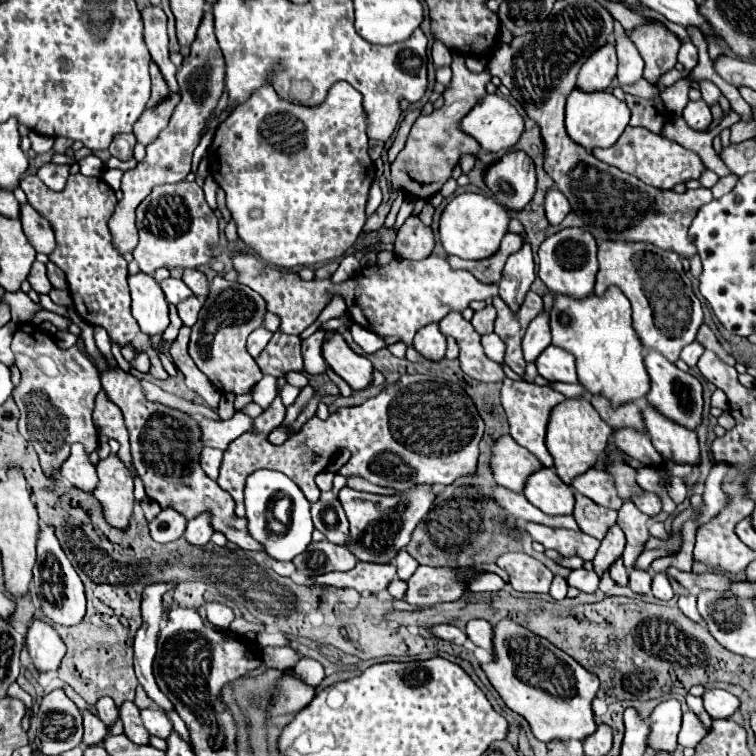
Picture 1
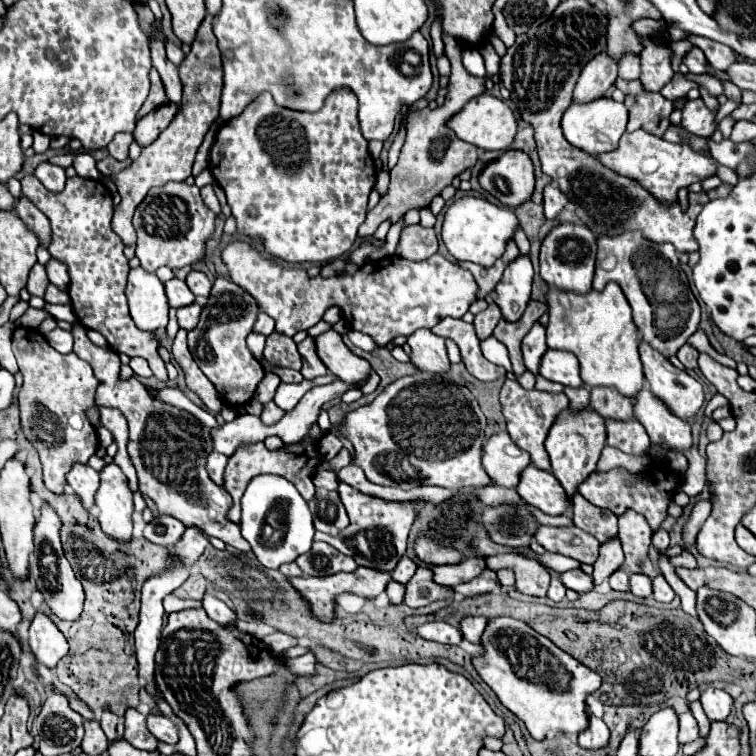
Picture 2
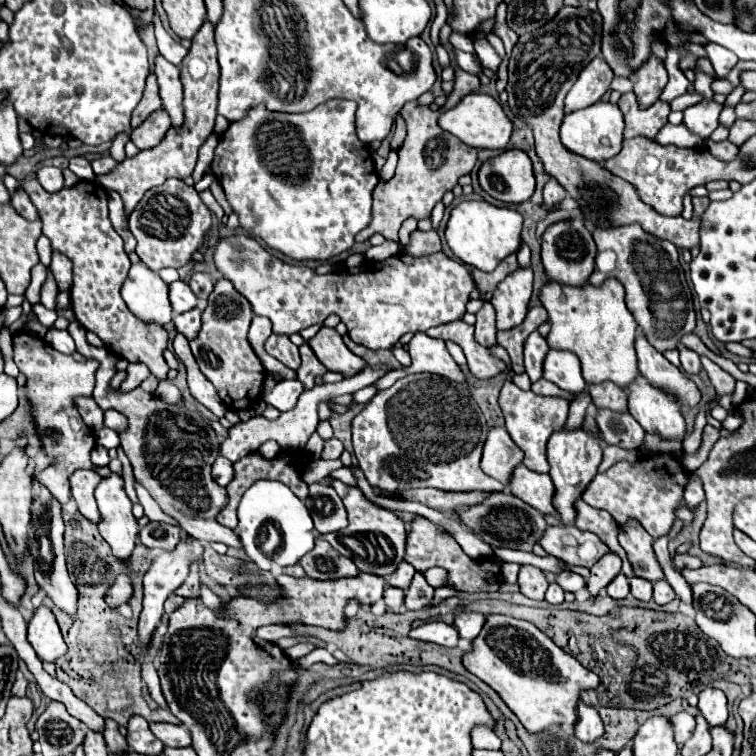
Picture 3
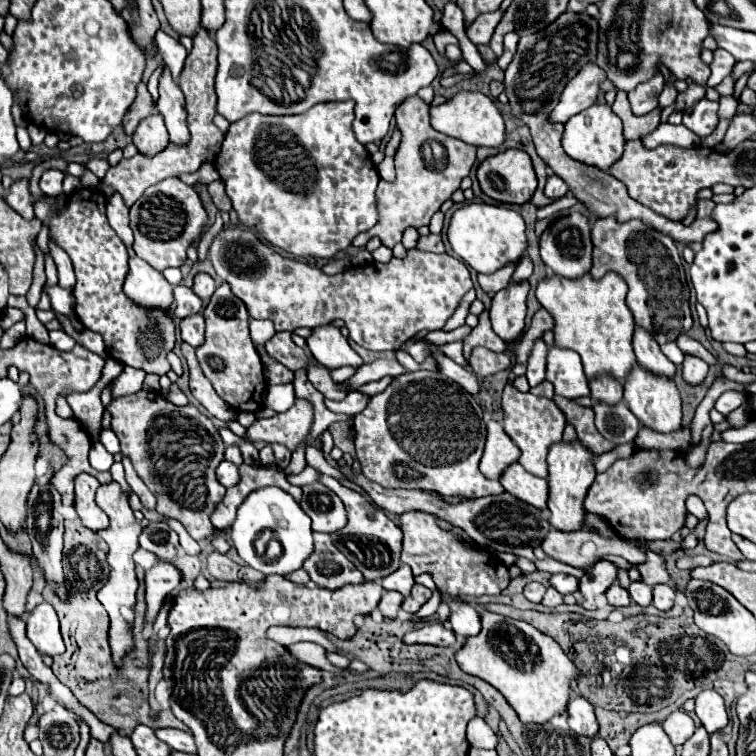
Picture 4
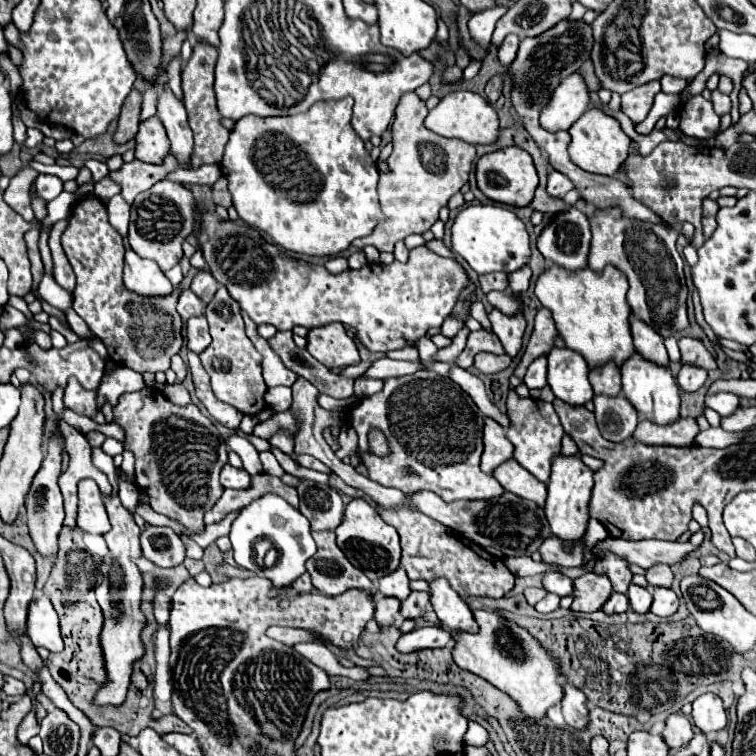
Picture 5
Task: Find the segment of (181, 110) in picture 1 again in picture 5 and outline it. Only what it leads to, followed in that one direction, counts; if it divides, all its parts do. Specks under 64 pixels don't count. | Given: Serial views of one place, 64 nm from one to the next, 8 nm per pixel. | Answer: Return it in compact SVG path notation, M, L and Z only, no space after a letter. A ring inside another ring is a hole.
M196 44L194 54L188 60L182 72L182 90L184 90L184 106L188 112L188 124L194 130L194 154L192 154L192 168L202 164L220 164L224 146L230 138L230 130L222 126L222 116L216 108L214 96L214 64L218 58L218 50L208 44ZM168 154L168 158L164 160L162 166L152 166L152 164L134 160L130 164L124 164L120 168L120 172L110 172L110 178L122 186L124 200L132 204L140 192L152 188L156 182L160 182L168 172L172 172L176 168L180 168L176 158L172 158L172 154Z

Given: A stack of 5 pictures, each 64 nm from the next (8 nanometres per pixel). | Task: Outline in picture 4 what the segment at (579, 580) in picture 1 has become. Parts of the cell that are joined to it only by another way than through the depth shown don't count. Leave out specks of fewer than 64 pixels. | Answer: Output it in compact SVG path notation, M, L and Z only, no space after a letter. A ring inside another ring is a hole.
M552 574L550 586L556 588L560 594L572 594L572 592L576 592L576 578L568 576L568 574Z

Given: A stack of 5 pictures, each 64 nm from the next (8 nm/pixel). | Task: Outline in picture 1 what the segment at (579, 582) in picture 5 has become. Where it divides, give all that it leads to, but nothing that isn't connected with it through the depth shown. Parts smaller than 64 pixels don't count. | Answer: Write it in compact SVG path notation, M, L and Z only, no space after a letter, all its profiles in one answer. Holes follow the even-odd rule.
M616 524L610 528L610 532L606 534L606 538L598 548L598 554L594 558L594 572L602 578L604 572L608 572L610 566L622 556L622 550L624 550L624 532Z

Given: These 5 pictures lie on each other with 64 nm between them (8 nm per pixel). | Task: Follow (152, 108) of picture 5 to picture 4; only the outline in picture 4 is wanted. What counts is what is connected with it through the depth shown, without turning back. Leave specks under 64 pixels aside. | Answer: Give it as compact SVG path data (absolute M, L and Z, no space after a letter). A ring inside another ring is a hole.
M161 60L158 68L153 72L147 83L148 90L155 103L159 97L159 93L158 93L159 78L164 70L164 67L165 67L165 63L163 60Z

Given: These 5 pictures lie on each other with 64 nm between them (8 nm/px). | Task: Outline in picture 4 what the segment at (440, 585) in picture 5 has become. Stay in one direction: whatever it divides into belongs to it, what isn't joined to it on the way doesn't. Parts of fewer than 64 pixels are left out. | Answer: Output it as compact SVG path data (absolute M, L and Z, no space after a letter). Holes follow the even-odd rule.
M442 592L442 600L448 604L450 614L448 614L448 622L452 624L454 634L460 636L476 636L480 632L480 618L478 612L466 604L462 598L458 596L450 596L446 592Z

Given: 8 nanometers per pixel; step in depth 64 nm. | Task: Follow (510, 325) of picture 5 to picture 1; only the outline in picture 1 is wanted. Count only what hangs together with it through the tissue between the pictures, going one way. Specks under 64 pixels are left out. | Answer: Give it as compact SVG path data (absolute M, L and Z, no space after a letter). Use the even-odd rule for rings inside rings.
M524 244L516 254L512 254L504 266L502 280L498 282L498 296L506 302L512 312L518 312L526 292L534 282L534 260L530 244Z

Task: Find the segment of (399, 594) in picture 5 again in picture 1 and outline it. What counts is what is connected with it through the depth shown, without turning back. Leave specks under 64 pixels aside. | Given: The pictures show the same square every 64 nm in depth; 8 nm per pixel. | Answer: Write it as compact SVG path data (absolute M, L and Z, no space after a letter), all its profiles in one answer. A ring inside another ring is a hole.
M402 550L402 552L396 556L396 576L398 576L400 580L408 580L408 578L414 574L416 568L418 568L418 562L416 562L412 556L408 556L406 550Z

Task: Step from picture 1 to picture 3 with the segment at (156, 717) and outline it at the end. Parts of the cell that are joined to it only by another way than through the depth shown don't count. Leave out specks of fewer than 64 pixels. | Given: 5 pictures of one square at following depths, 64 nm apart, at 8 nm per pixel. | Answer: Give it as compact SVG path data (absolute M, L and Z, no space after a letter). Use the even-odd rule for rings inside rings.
M150 724L150 730L156 738L160 738L164 742L164 746L172 746L172 748L184 748L184 746L190 746L192 744L192 738L190 738L190 732L188 728L184 728L182 724L180 726L174 726L174 724Z

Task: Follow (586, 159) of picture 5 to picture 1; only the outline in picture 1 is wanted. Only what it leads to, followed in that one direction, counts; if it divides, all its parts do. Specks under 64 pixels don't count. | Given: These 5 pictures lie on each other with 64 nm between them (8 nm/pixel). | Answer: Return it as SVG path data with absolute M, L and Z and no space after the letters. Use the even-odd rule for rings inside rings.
M572 90L572 94L568 96L566 102L566 132L568 136L584 146L586 150L594 150L594 148L610 148L618 142L620 134L624 132L624 128L628 126L630 120L630 110L626 106L626 102L620 102L618 98L614 98L608 92L596 92L596 94L584 94L580 90Z

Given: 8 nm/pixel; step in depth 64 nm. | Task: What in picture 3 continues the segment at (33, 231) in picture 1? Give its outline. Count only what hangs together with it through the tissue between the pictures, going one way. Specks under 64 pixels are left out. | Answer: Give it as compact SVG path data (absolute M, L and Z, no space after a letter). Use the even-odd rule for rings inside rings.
M18 186L18 190L12 194L10 204L12 204L12 208L14 208L22 218L26 218L26 220L38 220L36 208L34 208L34 204L30 202L30 198L28 198L28 194L24 192L22 186Z

